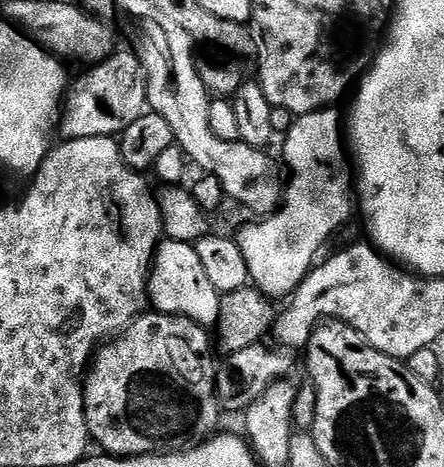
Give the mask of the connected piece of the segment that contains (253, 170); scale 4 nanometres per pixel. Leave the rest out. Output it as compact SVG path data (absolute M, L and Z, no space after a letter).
M150 22L142 30L142 35L138 38L138 47L136 53L142 71L146 74L146 104L151 111L164 117L165 123L172 130L172 136L179 150L186 155L191 163L199 166L200 171L207 175L215 177L223 186L225 197L231 202L239 202L242 206L247 206L254 216L269 216L278 209L280 205L280 191L284 186L284 170L281 165L278 166L272 159L266 155L265 149L257 146L250 146L244 141L229 142L220 140L212 132L212 124L208 124L208 108L212 101L211 91L206 89L204 80L196 72L191 73L191 78L178 78L178 65L182 58L174 51L174 46L170 43L170 38L164 31L158 30L154 22Z

